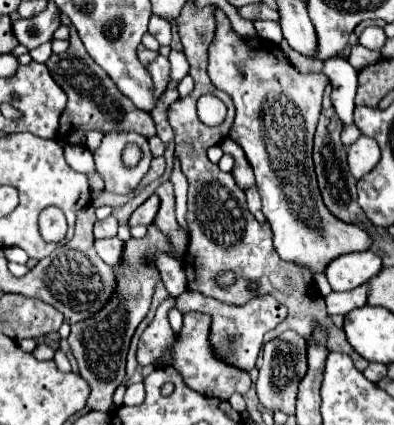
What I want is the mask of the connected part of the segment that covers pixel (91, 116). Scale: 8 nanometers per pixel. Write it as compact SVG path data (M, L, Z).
M74 26L70 30L70 48L64 54L50 56L46 66L52 74L52 78L56 80L56 84L66 92L66 96L70 96L70 102L68 102L64 114L60 116L60 128L56 134L64 144L84 146L86 144L86 132L90 132L90 130L98 130L102 134L136 132L144 138L152 138L156 134L150 114L146 114L144 110L138 110L118 90L118 86L112 82L112 78L94 62L94 58L90 58L90 54L82 46L80 36L74 30Z

